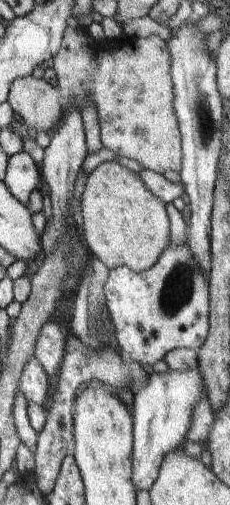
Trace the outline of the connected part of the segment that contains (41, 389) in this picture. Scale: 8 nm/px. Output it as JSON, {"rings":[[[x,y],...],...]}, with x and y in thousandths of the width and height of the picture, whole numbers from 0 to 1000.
{"rings":[[[143,703],[113,717],[96,745],[87,745],[83,772],[109,784],[117,796],[148,796],[165,804],[204,806],[217,798],[209,784],[209,743],[191,729]]]}

